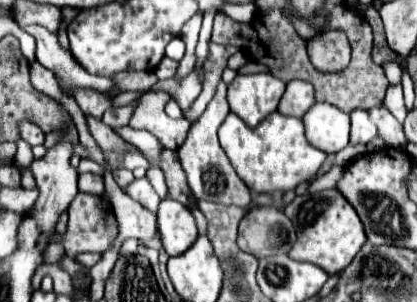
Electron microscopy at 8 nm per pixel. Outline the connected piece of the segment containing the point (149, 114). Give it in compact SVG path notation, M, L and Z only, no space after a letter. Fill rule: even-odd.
M149 91L145 95L141 95L139 107L135 109L133 117L131 117L131 127L139 127L139 129L147 129L149 133L153 133L161 145L173 145L173 149L177 149L183 141L185 135L189 131L189 121L183 119L171 119L169 115L165 115L165 103L171 99L171 95L159 91Z

